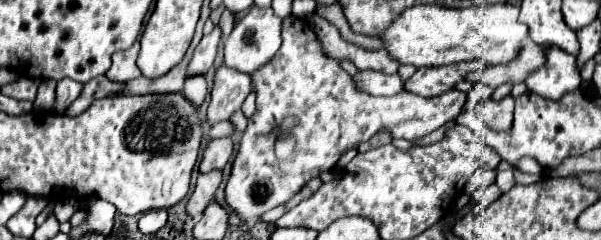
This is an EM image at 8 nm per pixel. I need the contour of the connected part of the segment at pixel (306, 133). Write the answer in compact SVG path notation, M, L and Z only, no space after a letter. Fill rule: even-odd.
M286 16L282 20L282 38L284 42L276 56L252 74L256 114L248 120L248 128L238 142L230 178L224 186L228 208L248 224L254 224L264 212L286 204L310 178L332 170L342 154L358 148L360 142L370 140L376 132L386 130L394 138L416 140L448 122L458 124L466 113L467 95L458 90L436 98L422 98L410 92L390 98L364 94L352 76L320 50L320 42L304 18ZM286 136L294 138L294 146L282 152L280 142Z

